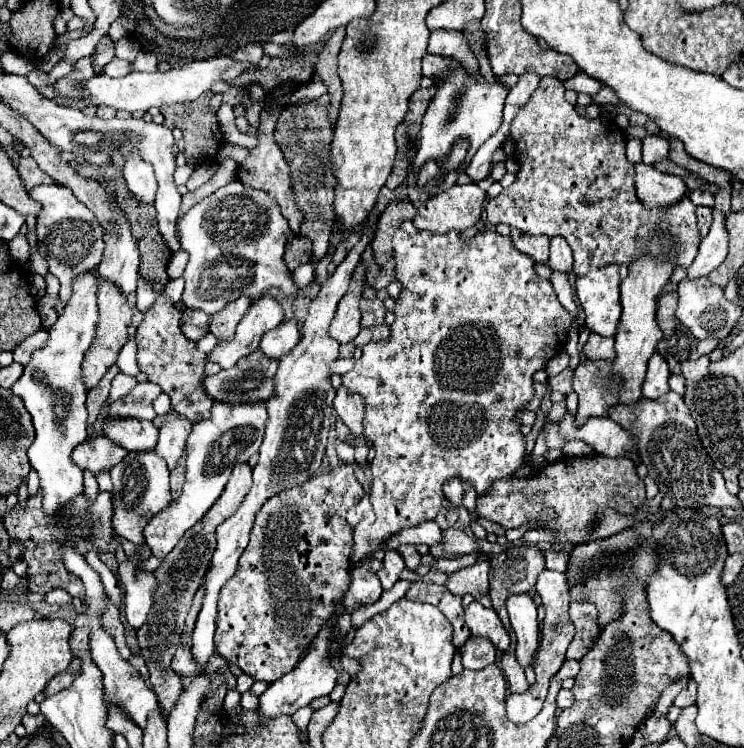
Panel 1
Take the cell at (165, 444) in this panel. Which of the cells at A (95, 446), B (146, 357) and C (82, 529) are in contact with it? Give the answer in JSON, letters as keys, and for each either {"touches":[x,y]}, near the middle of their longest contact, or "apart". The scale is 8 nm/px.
{"A":"apart","B":{"touches":[182,416]},"C":"apart"}

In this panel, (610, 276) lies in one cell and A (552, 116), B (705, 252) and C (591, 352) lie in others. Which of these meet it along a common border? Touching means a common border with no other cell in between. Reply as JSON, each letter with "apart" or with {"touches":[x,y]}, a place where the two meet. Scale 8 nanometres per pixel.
{"A":{"touches":[603,266]},"B":"apart","C":{"touches":[602,335]}}

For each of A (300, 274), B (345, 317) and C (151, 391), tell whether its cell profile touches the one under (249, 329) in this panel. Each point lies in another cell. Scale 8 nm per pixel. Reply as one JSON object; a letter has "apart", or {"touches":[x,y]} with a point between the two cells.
{"A":"apart","B":"apart","C":"apart"}

